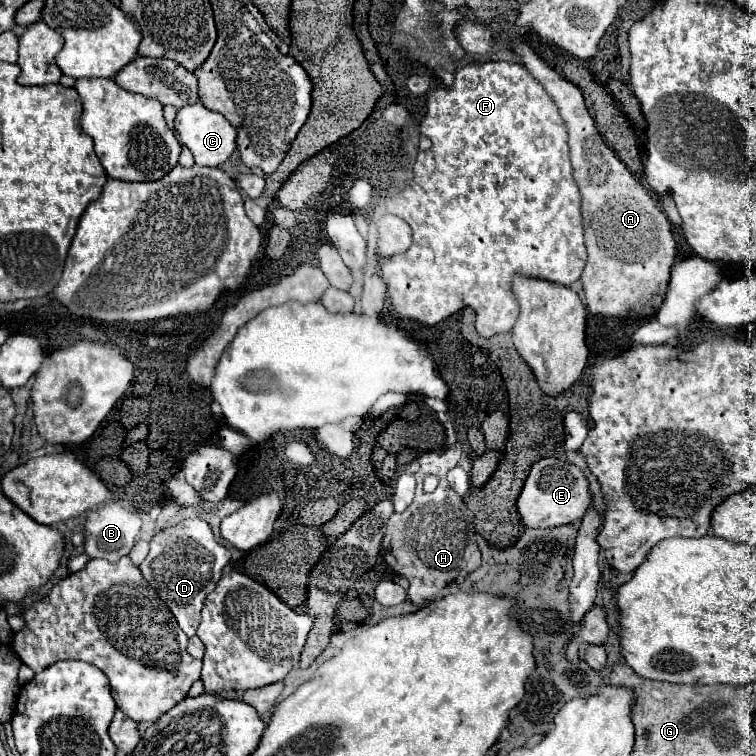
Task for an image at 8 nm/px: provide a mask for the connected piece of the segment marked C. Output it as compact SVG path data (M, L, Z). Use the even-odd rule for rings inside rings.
M195 102L191 106L183 106L181 110L177 110L175 134L179 136L181 144L191 150L191 154L195 158L195 164L211 166L211 168L223 164L233 154L235 138L237 138L235 128L221 114L217 114L213 110L207 110L201 102Z

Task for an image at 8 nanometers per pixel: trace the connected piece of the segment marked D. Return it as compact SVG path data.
M189 518L173 528L159 532L151 540L151 550L141 564L145 580L157 590L161 600L177 618L181 630L191 638L201 620L201 608L209 592L215 590L223 566L229 562L229 550L213 538L209 524L201 518Z

